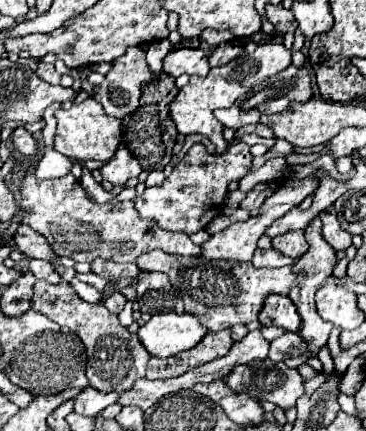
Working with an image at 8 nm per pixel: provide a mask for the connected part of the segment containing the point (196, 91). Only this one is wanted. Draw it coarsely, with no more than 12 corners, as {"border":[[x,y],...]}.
{"border":[[281,43],[193,75],[169,105],[177,131],[223,153],[217,107],[231,107],[291,65]]}

